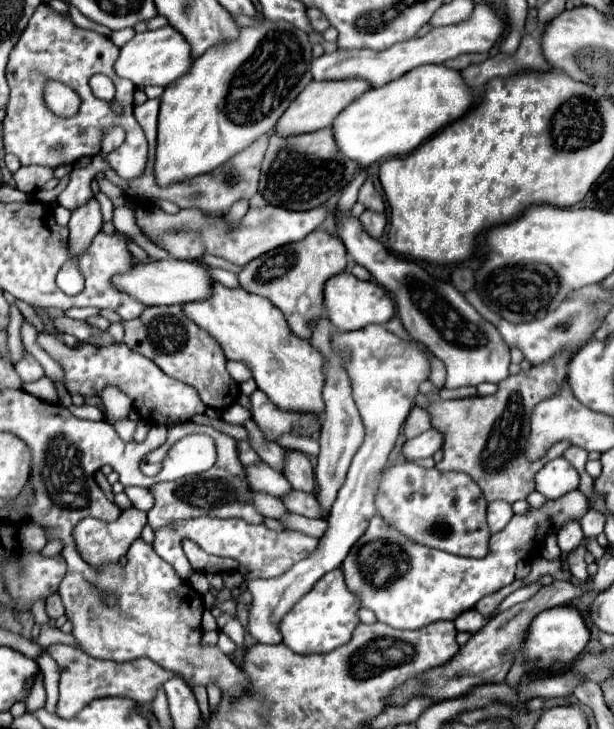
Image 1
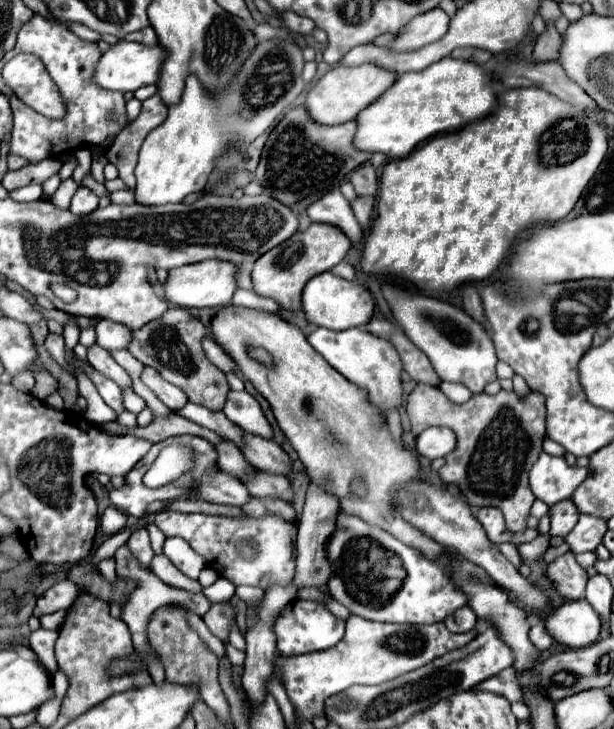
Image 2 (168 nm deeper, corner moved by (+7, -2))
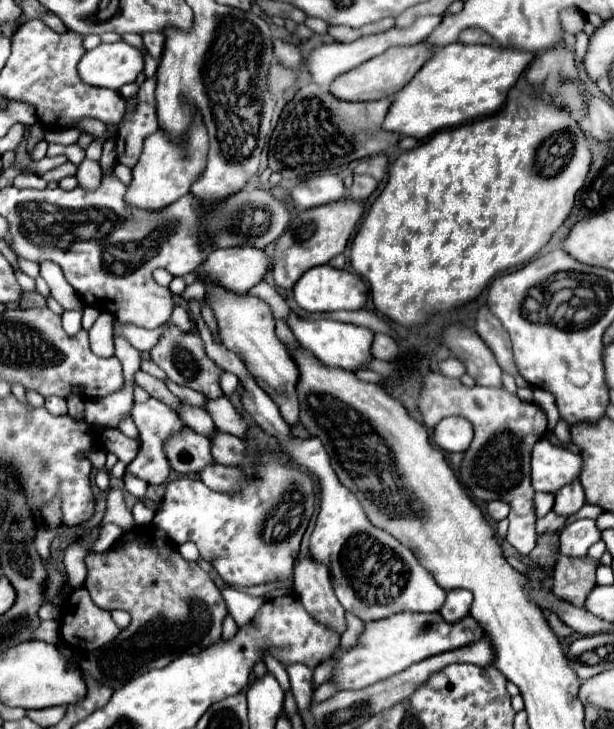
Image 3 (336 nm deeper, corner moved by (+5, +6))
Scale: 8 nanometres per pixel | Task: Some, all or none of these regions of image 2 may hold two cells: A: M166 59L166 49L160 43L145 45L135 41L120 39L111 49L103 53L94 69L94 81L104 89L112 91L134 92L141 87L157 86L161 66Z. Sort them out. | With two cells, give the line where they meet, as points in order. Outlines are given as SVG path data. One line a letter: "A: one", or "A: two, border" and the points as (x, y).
A: one

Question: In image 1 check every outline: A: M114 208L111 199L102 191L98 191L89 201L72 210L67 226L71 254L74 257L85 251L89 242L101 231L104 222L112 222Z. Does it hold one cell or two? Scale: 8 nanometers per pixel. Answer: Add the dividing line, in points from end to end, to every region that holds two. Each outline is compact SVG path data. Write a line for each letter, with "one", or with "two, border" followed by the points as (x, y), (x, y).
A: two, border (93, 196), (99, 203), (103, 222)

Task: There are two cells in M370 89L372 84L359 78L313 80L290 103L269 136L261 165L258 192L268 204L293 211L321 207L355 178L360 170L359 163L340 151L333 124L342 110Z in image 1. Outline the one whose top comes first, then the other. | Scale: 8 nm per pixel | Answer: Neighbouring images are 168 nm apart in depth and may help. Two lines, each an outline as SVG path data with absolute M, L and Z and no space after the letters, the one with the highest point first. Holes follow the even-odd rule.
M352 78L343 80L313 80L305 87L290 103L288 110L282 114L279 122L273 130L273 134L279 133L281 136L300 135L305 132L319 131L327 127L333 128L334 120L338 118L340 112L344 110L350 103L354 102L357 97L372 89L372 84L365 79Z
M331 127L294 136L271 133L261 165L258 192L268 204L306 211L323 206L335 193L340 193L359 170L359 163L340 151Z

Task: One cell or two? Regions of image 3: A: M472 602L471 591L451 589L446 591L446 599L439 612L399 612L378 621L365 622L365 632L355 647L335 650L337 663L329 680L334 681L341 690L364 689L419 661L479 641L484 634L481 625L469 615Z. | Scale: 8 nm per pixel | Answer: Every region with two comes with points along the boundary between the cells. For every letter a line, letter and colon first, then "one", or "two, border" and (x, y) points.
A: two, border (438, 613), (449, 622), (454, 622), (468, 615)

